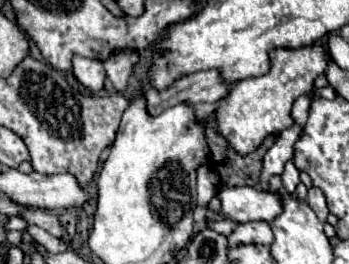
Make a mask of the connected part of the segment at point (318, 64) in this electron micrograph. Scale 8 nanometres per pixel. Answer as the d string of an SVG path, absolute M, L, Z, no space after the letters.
M310 44L300 48L276 48L272 52L270 72L264 76L236 82L230 88L228 98L222 100L210 116L218 118L218 130L240 154L250 154L264 142L266 136L280 134L282 130L294 126L292 106L296 98L310 94L314 90L314 80L318 76L326 76L326 70L328 52L322 44Z

